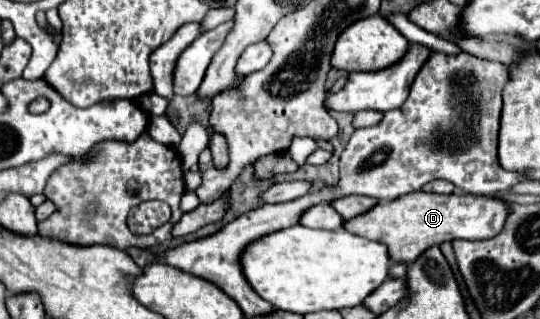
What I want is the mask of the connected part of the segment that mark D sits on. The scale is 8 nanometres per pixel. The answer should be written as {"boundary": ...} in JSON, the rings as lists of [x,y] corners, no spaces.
{"boundary":[[[418,190],[416,194],[408,194],[408,198],[394,198],[388,202],[378,202],[372,210],[360,214],[360,218],[352,218],[344,222],[344,230],[364,236],[368,240],[376,240],[382,242],[384,246],[388,246],[388,254],[392,262],[412,262],[416,260],[428,246],[440,244],[440,242],[450,242],[456,238],[464,238],[464,240],[482,240],[482,238],[492,238],[496,236],[506,220],[506,210],[508,206],[496,198],[490,196],[472,196],[472,194],[426,194],[422,190]]]}

